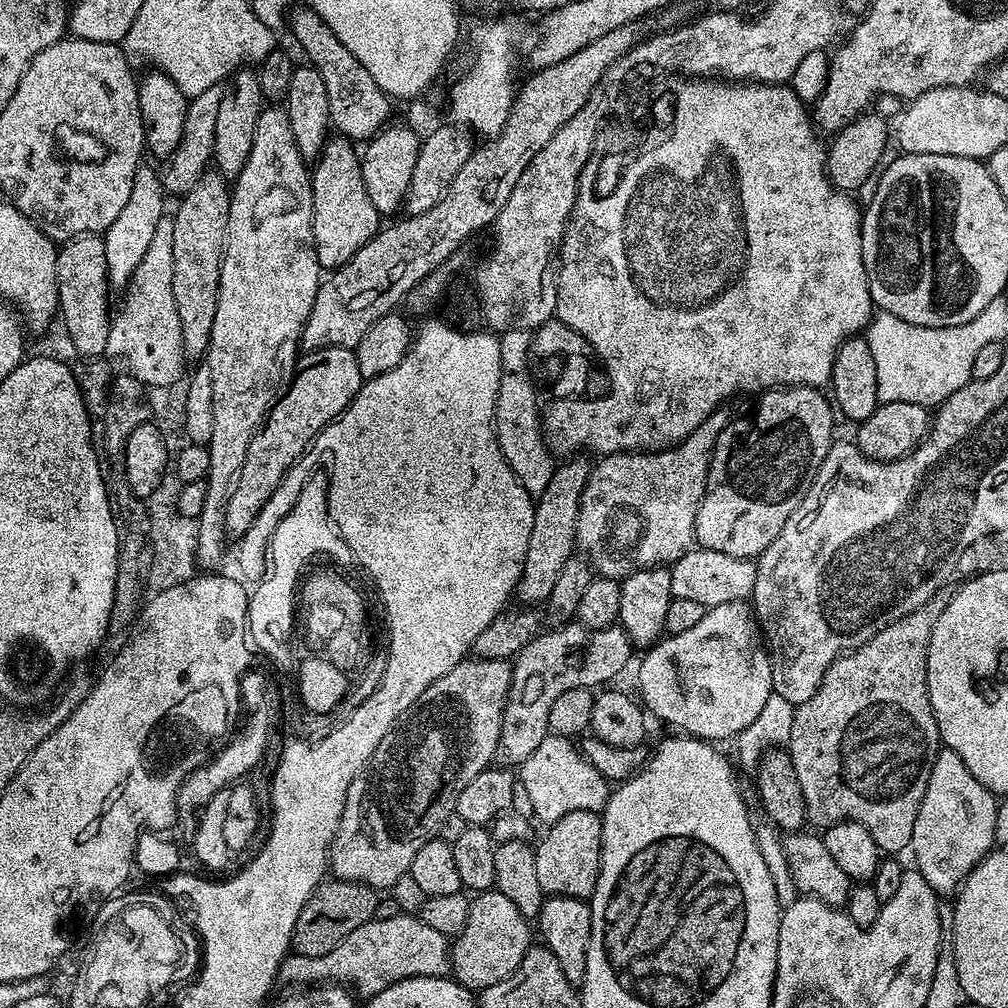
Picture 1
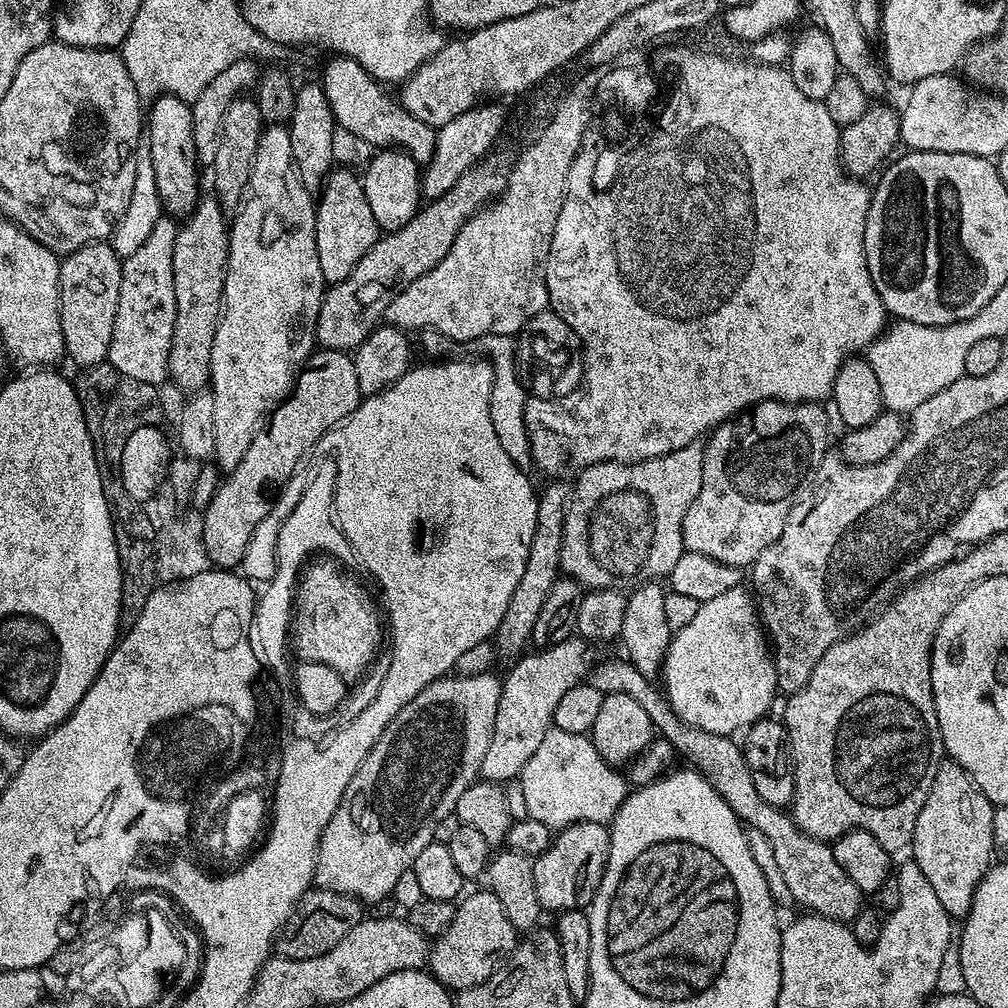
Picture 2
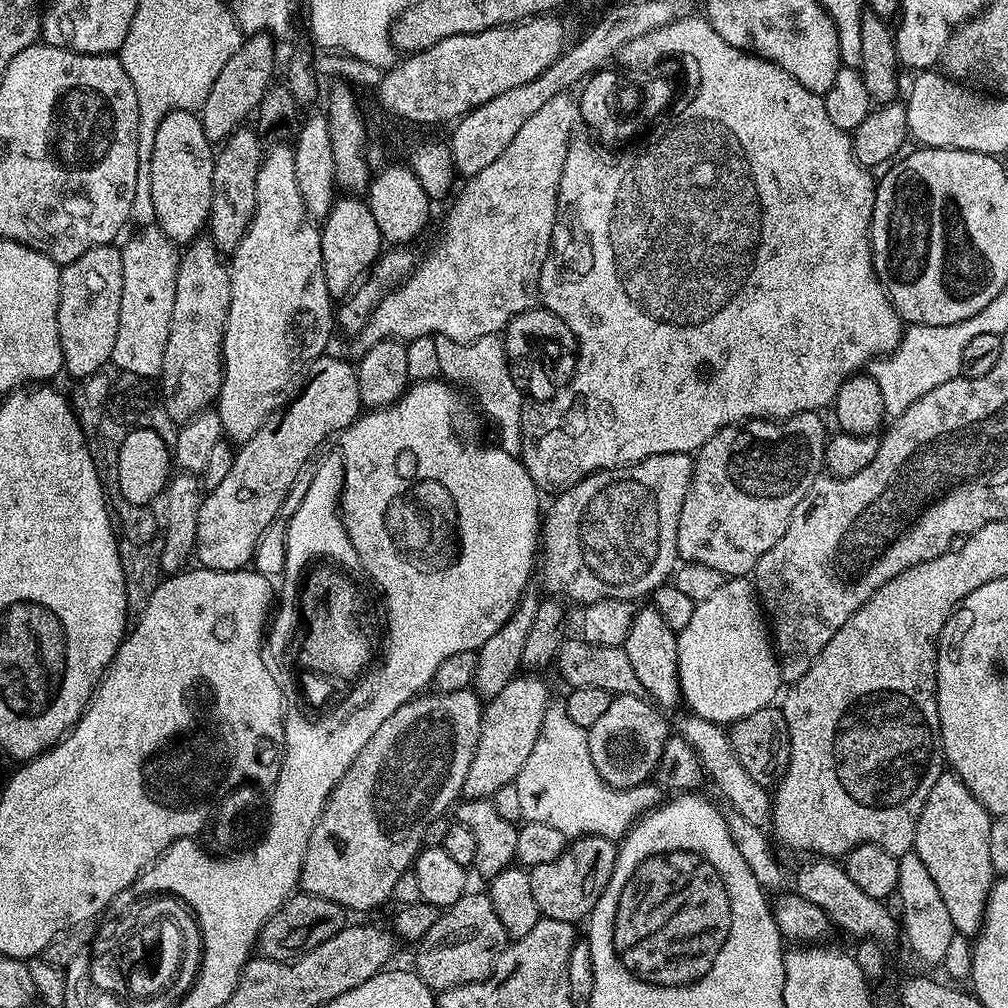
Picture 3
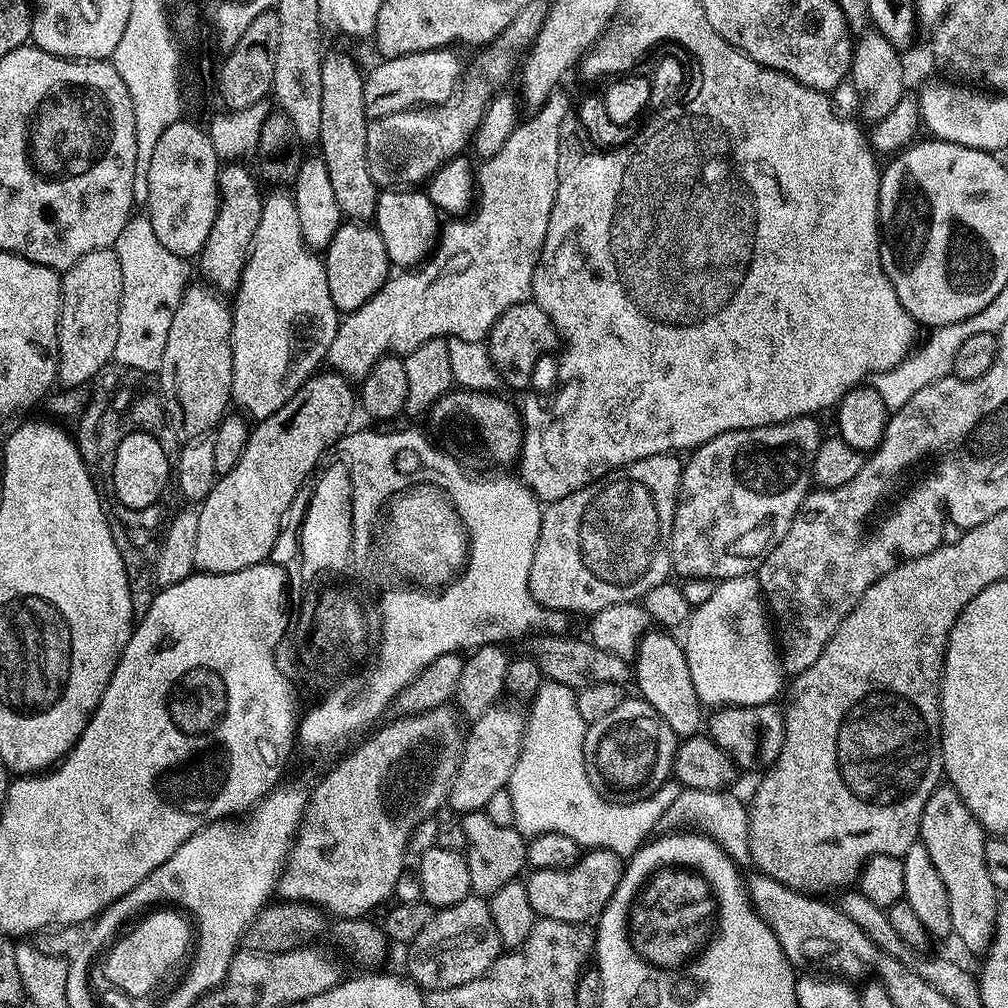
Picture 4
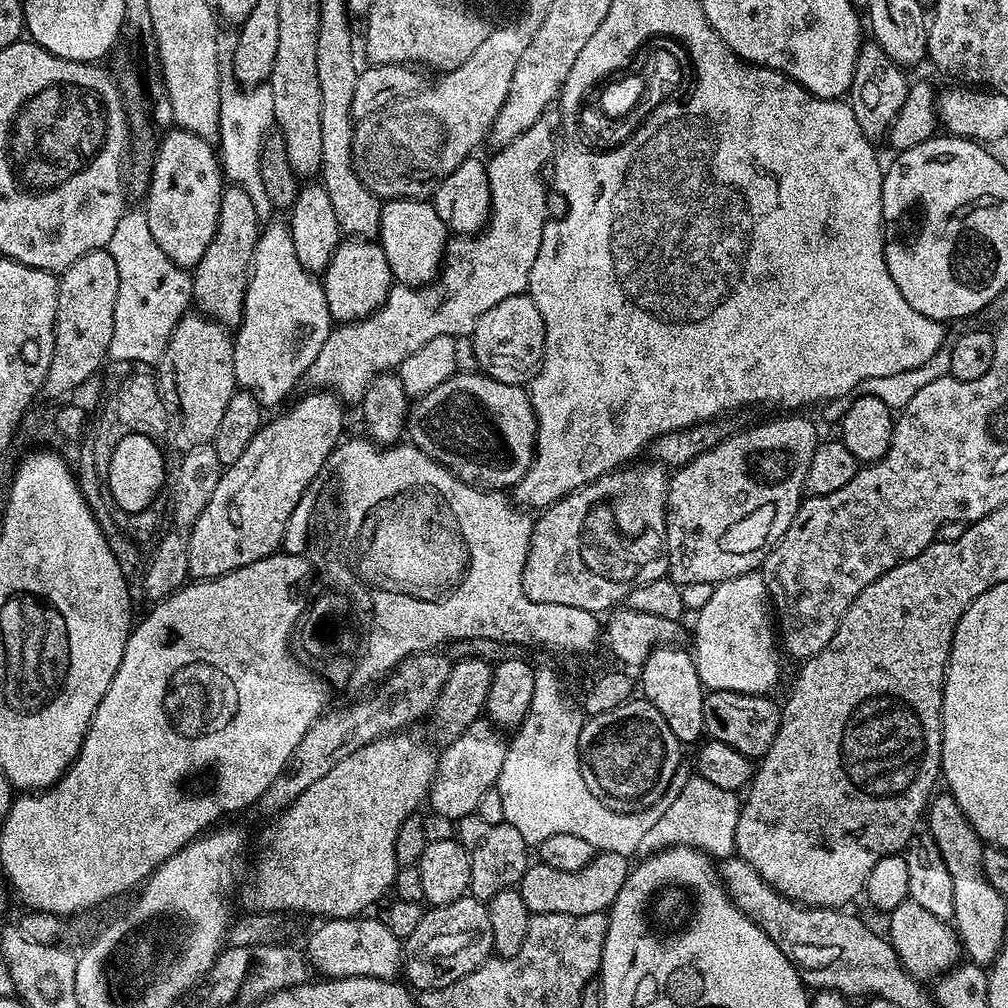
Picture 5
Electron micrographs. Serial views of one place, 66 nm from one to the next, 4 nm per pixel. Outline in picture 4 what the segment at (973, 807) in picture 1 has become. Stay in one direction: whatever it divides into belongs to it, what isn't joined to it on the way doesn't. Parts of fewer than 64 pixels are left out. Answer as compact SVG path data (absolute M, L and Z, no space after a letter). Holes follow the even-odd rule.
M941 783L926 798L926 806L922 810L920 819L919 843L926 846L926 854L930 854L930 862L934 862L934 870L938 872L938 878L942 878L942 886L946 886L946 898L950 898L950 922L952 923L951 935L960 939L960 944L968 952L987 953L992 945L992 936L996 932L996 909L998 907L998 890L994 882L990 882L990 873L986 870L986 830L970 814L966 802L954 790L952 785Z

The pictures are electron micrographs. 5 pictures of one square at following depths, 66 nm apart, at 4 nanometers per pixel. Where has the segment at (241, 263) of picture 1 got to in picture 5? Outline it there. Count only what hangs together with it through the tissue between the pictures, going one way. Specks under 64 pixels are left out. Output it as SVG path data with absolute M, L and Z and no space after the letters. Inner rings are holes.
M267 225L256 243L244 313L232 342L237 385L252 393L265 409L282 403L295 390L296 383L307 377L333 327L323 283L298 262L289 225Z

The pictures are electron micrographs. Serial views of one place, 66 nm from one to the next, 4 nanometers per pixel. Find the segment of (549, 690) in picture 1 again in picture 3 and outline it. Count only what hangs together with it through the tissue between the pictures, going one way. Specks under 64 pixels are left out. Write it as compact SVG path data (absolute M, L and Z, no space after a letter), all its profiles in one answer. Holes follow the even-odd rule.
M518 674L484 704L474 762L466 770L463 795L467 799L491 798L502 786L513 783L522 766L526 766L526 758L530 758L530 750L538 740L538 730L542 730L542 718L550 707L548 688L540 679L536 674Z

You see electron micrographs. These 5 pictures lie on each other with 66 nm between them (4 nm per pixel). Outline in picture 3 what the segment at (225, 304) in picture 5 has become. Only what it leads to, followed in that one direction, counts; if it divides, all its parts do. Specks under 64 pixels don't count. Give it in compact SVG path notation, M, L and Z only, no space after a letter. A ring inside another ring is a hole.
M240 126L219 145L214 156L214 178L212 179L212 201L207 229L221 253L235 252L238 242L246 234L254 218L254 186L258 182L258 170L262 159L261 137L251 127Z

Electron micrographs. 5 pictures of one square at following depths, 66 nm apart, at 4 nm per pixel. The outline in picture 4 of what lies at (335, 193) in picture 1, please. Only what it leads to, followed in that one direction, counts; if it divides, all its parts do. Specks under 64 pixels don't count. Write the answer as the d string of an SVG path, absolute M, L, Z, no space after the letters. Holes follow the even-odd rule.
M368 222L341 223L328 247L323 249L322 259L330 298L334 298L336 311L341 314L357 312L388 281L390 275L386 242L382 242L382 234L378 234L376 227Z

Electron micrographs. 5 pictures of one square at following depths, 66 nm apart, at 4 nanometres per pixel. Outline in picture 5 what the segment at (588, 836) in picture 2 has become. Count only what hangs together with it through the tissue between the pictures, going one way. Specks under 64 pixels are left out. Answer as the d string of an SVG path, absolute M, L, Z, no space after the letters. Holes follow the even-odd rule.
M613 852L593 855L589 864L577 872L554 870L536 862L526 870L526 874L522 874L518 891L522 894L522 902L526 902L528 911L533 914L607 913L614 898L618 898L618 890L622 890L629 871L629 857Z

